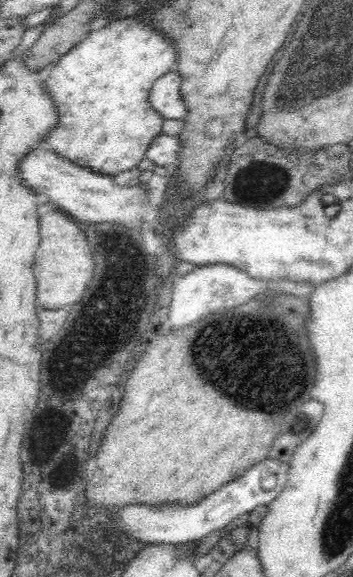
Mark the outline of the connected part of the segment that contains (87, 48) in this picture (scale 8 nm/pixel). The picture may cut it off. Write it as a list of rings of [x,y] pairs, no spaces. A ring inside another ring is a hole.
[[[121,20],[111,25],[94,27],[64,54],[53,70],[44,74],[43,92],[55,104],[59,118],[55,126],[49,127],[42,134],[43,145],[59,157],[105,176],[114,177],[137,167],[150,142],[162,132],[164,120],[147,104],[147,93],[155,79],[161,74],[169,73],[173,62],[173,48],[163,38],[143,26]]]

